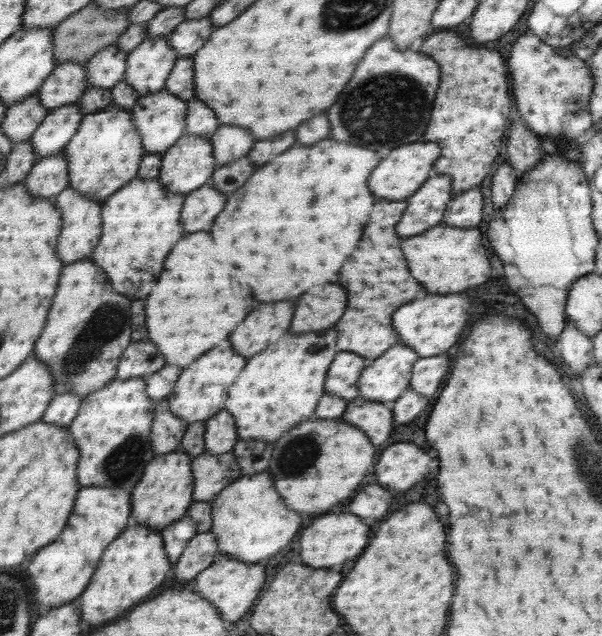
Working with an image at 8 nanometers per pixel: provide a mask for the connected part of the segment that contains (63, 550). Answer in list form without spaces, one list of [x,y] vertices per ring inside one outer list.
[[[82,488],[82,490],[78,492],[78,496],[76,496],[76,504],[74,504],[74,510],[72,510],[72,514],[70,514],[70,518],[68,518],[68,524],[66,524],[68,528],[64,528],[64,532],[58,536],[56,544],[50,544],[50,546],[42,548],[42,552],[36,552],[36,556],[34,556],[34,558],[32,558],[32,562],[28,564],[28,570],[26,570],[26,574],[28,574],[28,582],[30,582],[30,598],[32,598],[32,602],[34,602],[36,606],[41,607],[42,610],[46,610],[46,608],[42,608],[42,606],[48,606],[48,608],[56,608],[56,606],[64,606],[64,604],[72,602],[74,598],[78,598],[78,596],[84,592],[84,589],[86,589],[90,583],[90,580],[92,580],[96,566],[98,566],[98,562],[102,558],[102,553],[120,534],[124,532],[128,526],[130,526],[131,510],[132,502],[130,500],[130,494],[128,494],[128,492],[124,492],[124,490],[106,490],[106,488]]]

